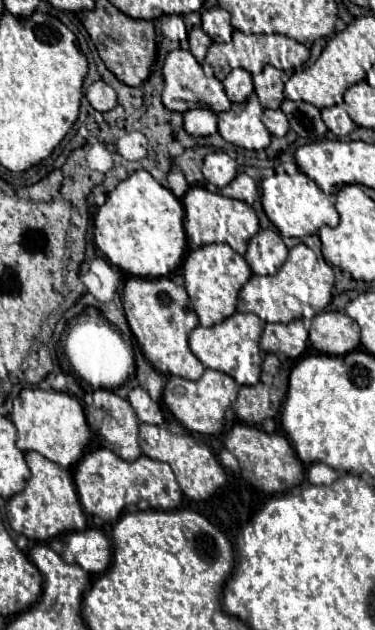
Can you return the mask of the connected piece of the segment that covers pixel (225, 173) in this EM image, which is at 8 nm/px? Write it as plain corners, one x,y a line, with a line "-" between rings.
223,151
209,153
205,159
205,165
203,165
203,175
209,183
223,189
225,185
229,185
235,179
237,163

